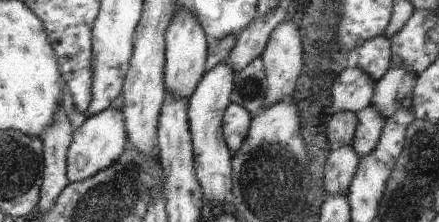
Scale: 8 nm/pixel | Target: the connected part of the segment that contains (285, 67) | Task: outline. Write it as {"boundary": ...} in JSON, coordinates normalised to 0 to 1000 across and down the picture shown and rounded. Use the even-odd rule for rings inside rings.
{"boundary":[[[647,86],[620,135],[595,261],[608,356],[599,486],[661,446],[688,311],[683,144],[665,90]]]}

